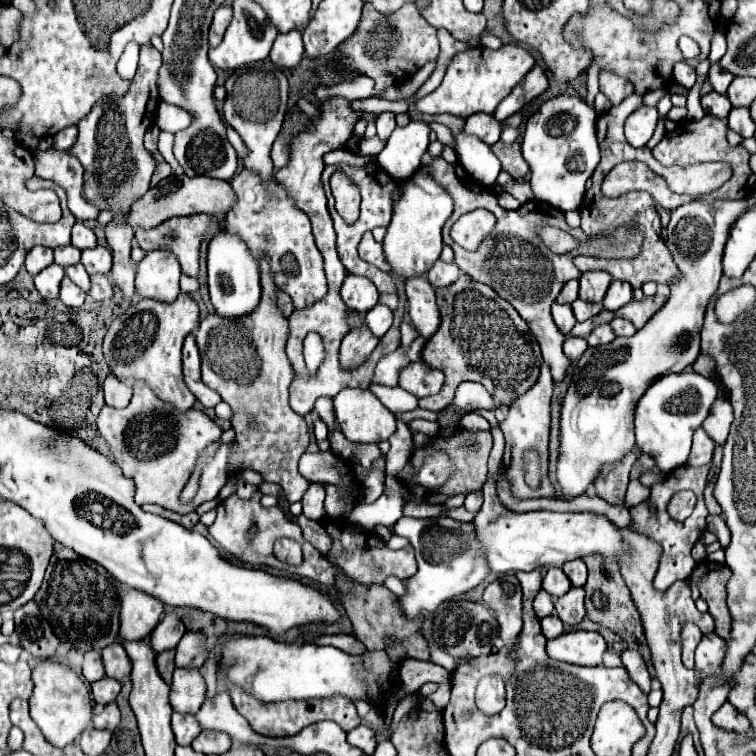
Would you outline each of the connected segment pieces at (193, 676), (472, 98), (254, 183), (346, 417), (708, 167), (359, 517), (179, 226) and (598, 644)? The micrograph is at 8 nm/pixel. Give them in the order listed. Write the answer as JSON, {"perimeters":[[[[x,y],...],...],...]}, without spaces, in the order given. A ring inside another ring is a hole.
{"perimeters":[[[[175,668],[171,682],[171,706],[181,714],[195,714],[205,700],[205,680],[199,668]]],[[[507,44],[501,50],[477,48],[463,50],[453,56],[447,66],[445,78],[439,88],[417,102],[417,110],[423,114],[455,114],[455,116],[471,116],[475,112],[493,114],[499,102],[519,84],[525,74],[535,66],[535,58],[529,50],[523,50],[517,44]]],[[[241,172],[233,178],[231,188],[237,196],[235,206],[227,212],[227,224],[233,228],[245,242],[249,242],[249,248],[255,258],[261,256],[261,252],[269,254],[273,260],[273,280],[275,284],[287,292],[293,300],[295,308],[307,308],[315,304],[319,298],[327,292],[327,280],[323,270],[323,256],[315,246],[313,234],[311,234],[311,222],[305,212],[301,212],[285,192],[281,192],[281,186],[273,180],[273,192],[265,196],[265,188],[257,176],[249,176],[249,172]]],[[[345,388],[333,398],[335,420],[351,442],[373,444],[395,432],[395,416],[373,396],[371,390]]],[[[705,162],[705,164],[689,164],[689,166],[659,164],[659,168],[649,167],[649,169],[663,176],[673,192],[689,194],[695,198],[717,190],[731,176],[731,168],[725,162]]],[[[387,476],[385,486],[387,486],[387,490],[385,490],[385,494],[381,494],[381,498],[377,498],[373,504],[355,506],[345,520],[349,520],[349,524],[353,524],[355,528],[361,528],[361,530],[373,530],[379,524],[391,528],[403,516],[403,506],[405,506],[407,498],[401,492],[397,478]]],[[[191,214],[185,218],[173,218],[159,224],[147,232],[135,232],[139,246],[145,252],[151,250],[171,250],[179,262],[181,270],[189,276],[199,272],[199,246],[209,226],[207,214]]],[[[573,630],[547,640],[547,654],[553,660],[577,666],[599,666],[603,652],[605,652],[605,640],[597,632]]]]}

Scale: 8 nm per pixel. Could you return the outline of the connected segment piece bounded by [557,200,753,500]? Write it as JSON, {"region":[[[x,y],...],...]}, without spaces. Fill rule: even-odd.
{"region":[[[693,200],[671,212],[671,222],[667,226],[667,248],[671,250],[683,278],[671,284],[671,296],[667,304],[659,310],[659,316],[651,318],[645,328],[641,328],[631,338],[615,338],[611,344],[587,348],[587,352],[573,364],[571,384],[561,402],[561,434],[559,434],[559,458],[557,458],[557,482],[561,486],[563,498],[573,500],[587,492],[587,488],[597,480],[605,464],[621,462],[629,452],[637,450],[633,412],[645,390],[659,378],[671,372],[681,372],[685,366],[693,364],[699,354],[699,332],[703,326],[705,306],[719,286],[723,274],[723,246],[729,236],[731,224],[753,200]]]}

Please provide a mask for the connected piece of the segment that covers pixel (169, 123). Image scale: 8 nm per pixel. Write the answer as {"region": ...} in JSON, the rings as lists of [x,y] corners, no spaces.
{"region":[[[161,102],[159,108],[157,108],[155,124],[161,130],[167,130],[167,132],[175,134],[179,130],[185,130],[191,122],[193,122],[193,116],[185,108],[181,108],[181,106],[173,106],[173,104]]]}

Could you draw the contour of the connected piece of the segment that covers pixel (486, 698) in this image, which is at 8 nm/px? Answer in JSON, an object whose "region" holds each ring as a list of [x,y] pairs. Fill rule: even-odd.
{"region":[[[485,676],[477,686],[477,708],[485,714],[497,714],[505,708],[505,684],[501,676]]]}

